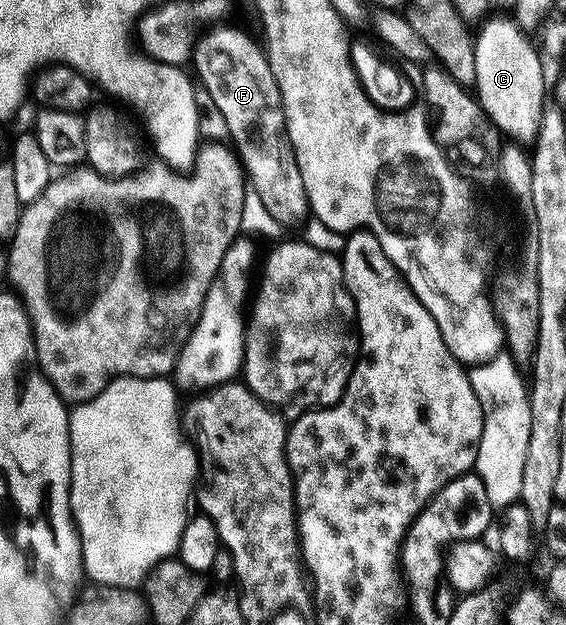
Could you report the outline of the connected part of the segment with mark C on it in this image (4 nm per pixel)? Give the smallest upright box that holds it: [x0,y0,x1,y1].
[475,18,547,146]

